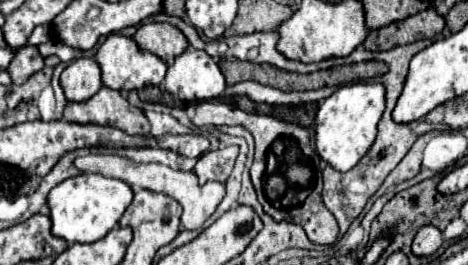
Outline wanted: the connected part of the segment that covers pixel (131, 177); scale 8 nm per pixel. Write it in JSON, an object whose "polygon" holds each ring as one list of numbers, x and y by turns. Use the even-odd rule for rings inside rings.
{"polygon":[[87,154,81,158,75,158,75,166,81,172,97,172,97,174,103,174,109,178,123,180,131,188,145,188,145,190,153,190,153,192,163,192,163,194,175,198,183,206,181,226,185,230,201,228,203,222,215,212,215,208,219,206,219,202,225,196,225,184,221,184,221,182,207,182,201,186,193,172,173,170,169,166,163,166,163,164,137,164,137,162,131,162,129,158,115,156,115,154]]}

